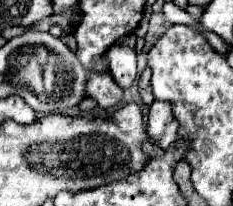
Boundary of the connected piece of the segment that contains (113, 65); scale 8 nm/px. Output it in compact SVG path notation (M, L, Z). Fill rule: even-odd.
M130 33L120 39L120 43L114 43L114 47L108 49L106 57L110 61L110 73L112 79L122 87L130 87L136 79L136 35Z

